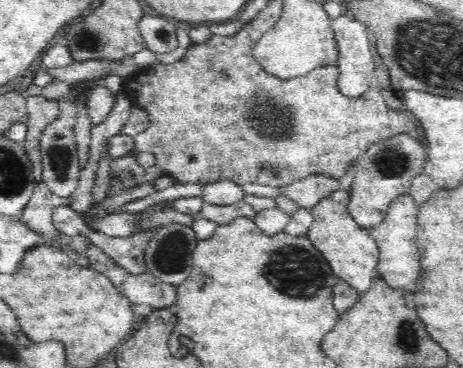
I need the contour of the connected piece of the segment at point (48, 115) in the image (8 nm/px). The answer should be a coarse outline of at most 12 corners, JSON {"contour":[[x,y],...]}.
{"contour":[[27,97],[27,136],[22,143],[36,182],[43,181],[42,134],[58,118],[56,101]]}

